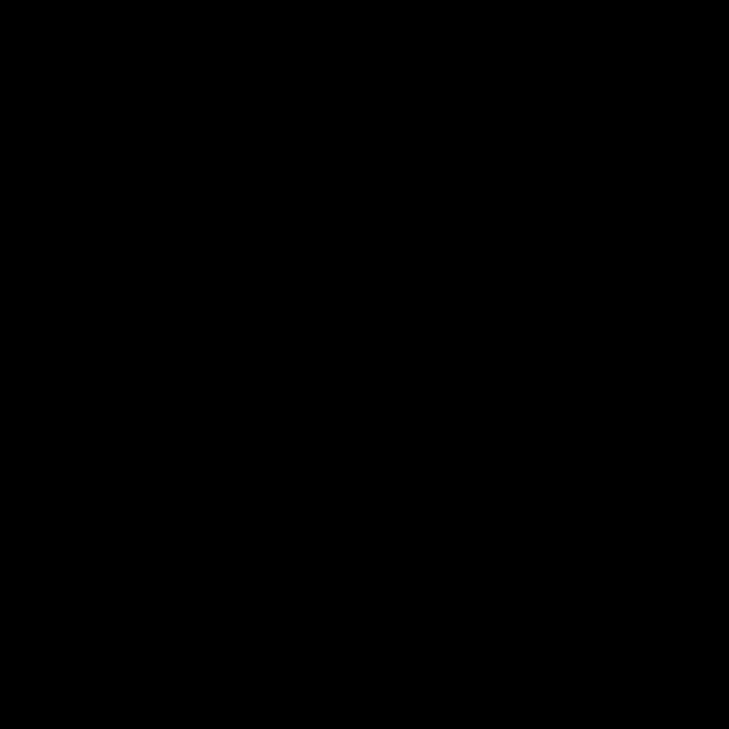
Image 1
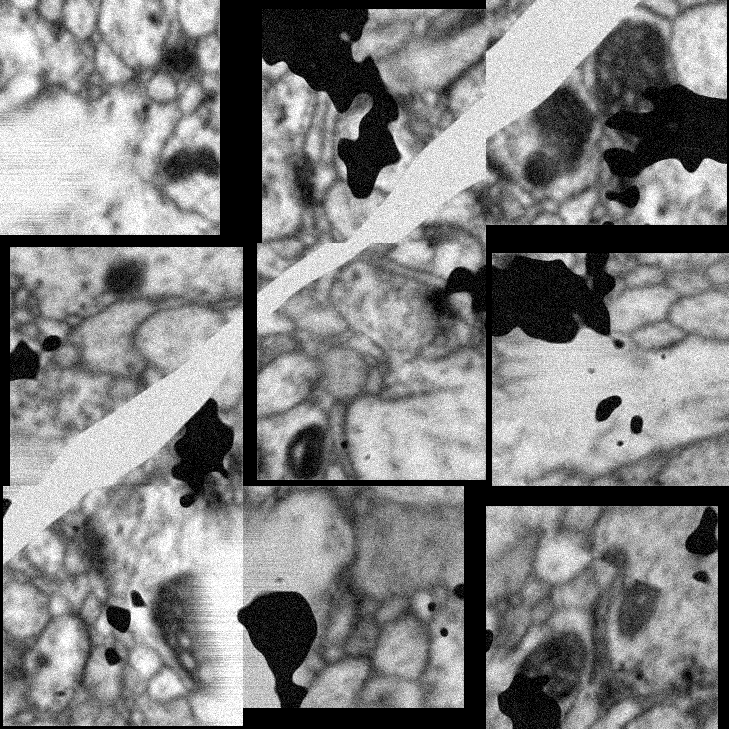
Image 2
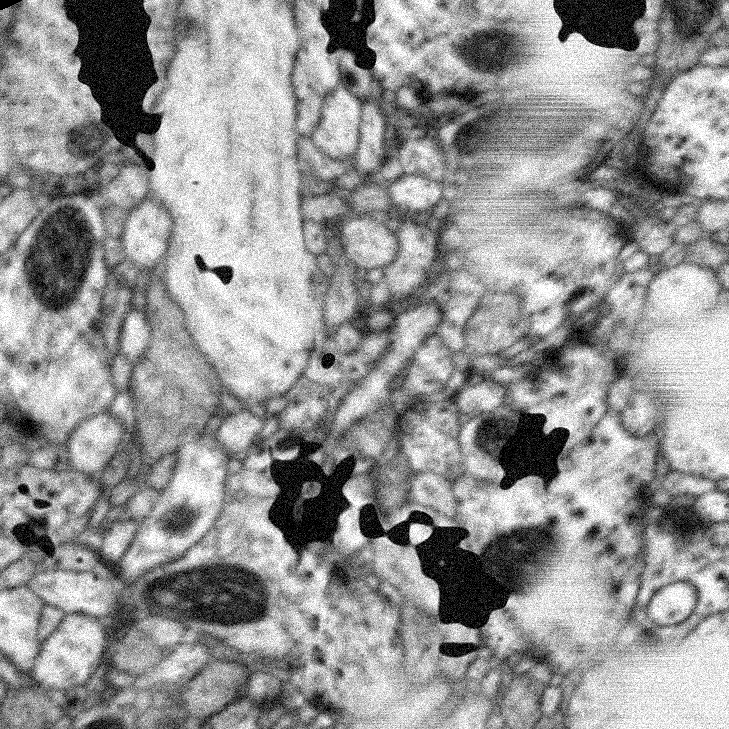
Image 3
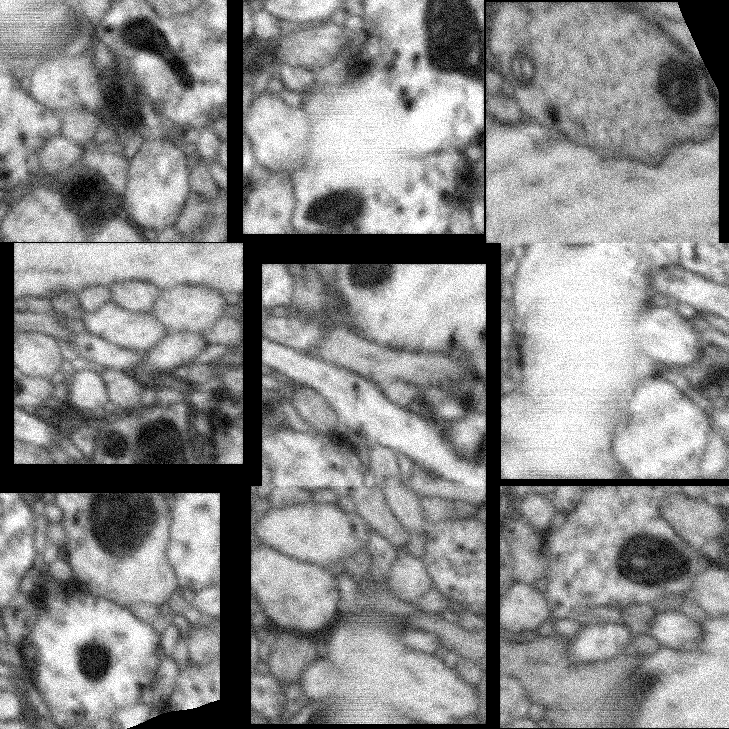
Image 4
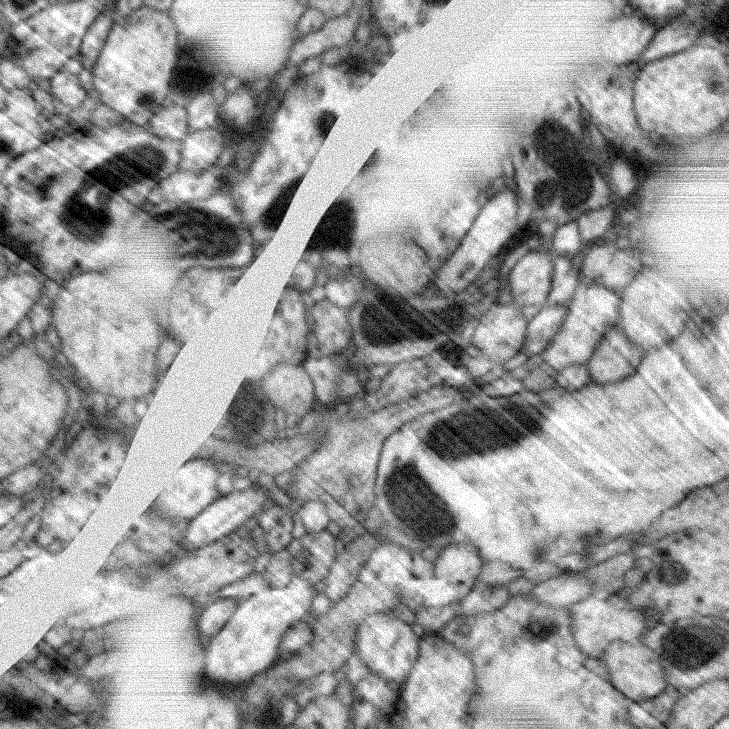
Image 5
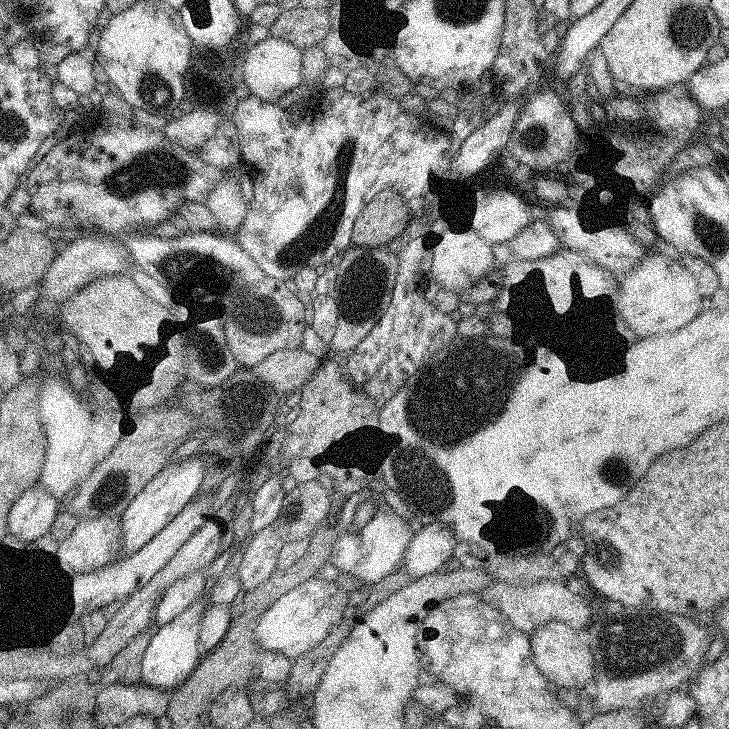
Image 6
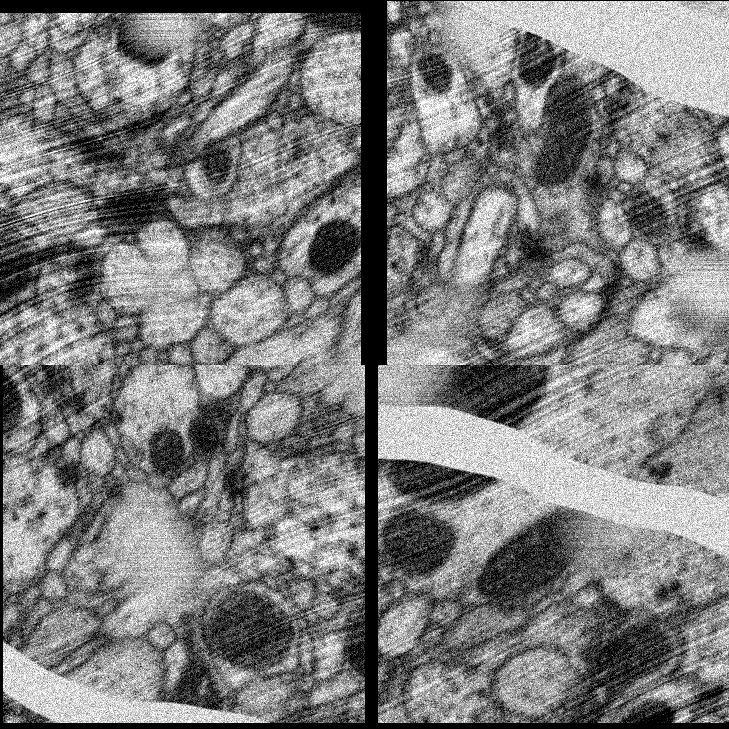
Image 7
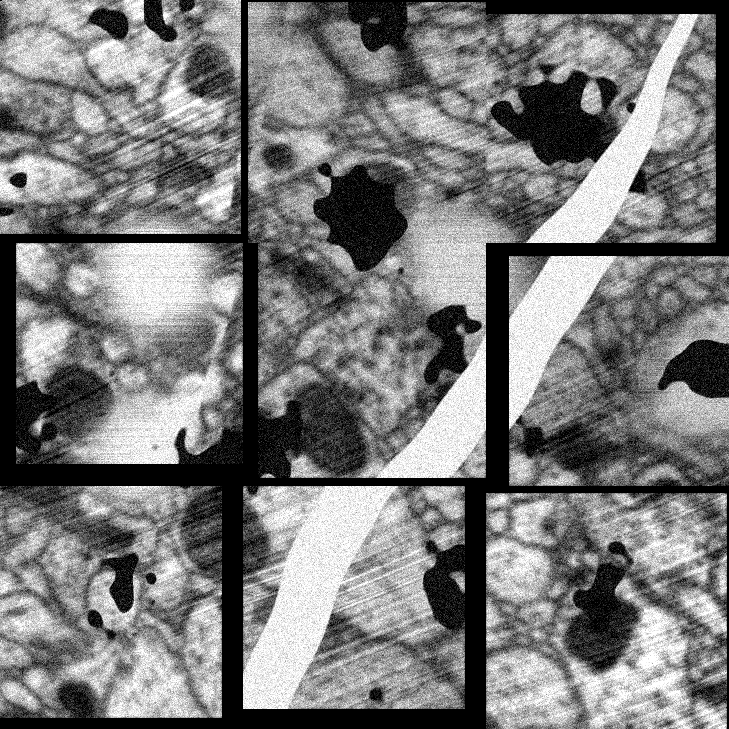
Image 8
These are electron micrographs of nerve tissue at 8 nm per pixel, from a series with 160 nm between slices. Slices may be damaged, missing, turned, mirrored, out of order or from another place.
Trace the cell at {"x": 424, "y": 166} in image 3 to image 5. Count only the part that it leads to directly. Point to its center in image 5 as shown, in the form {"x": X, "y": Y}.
{"x": 566, "y": 284}

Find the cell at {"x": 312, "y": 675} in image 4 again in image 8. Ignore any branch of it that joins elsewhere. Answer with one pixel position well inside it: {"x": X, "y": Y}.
{"x": 80, "y": 280}

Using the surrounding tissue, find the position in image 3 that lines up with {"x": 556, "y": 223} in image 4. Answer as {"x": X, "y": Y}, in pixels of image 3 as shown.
{"x": 242, "y": 120}

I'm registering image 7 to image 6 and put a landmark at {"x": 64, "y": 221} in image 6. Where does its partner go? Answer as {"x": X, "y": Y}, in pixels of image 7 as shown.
{"x": 88, "y": 604}

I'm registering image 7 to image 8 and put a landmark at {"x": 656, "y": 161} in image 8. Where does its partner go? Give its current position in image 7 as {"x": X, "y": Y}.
{"x": 236, "y": 389}

